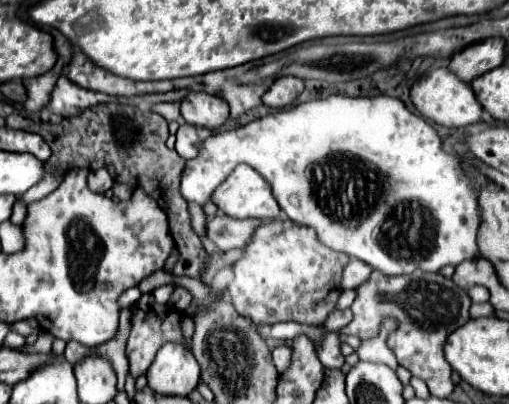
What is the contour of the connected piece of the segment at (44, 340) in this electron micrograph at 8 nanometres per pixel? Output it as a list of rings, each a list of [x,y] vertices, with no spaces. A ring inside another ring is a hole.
[[[40,333],[38,341],[34,345],[24,345],[22,349],[28,349],[28,353],[50,353],[54,339],[56,337],[52,333]]]

